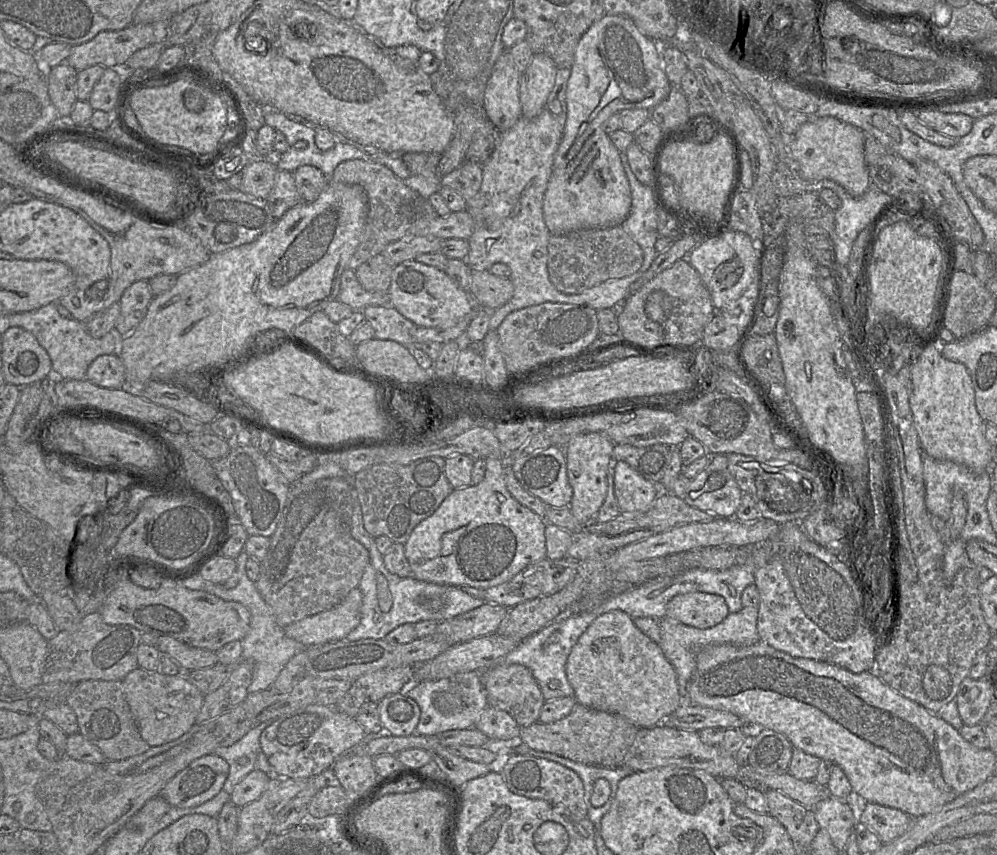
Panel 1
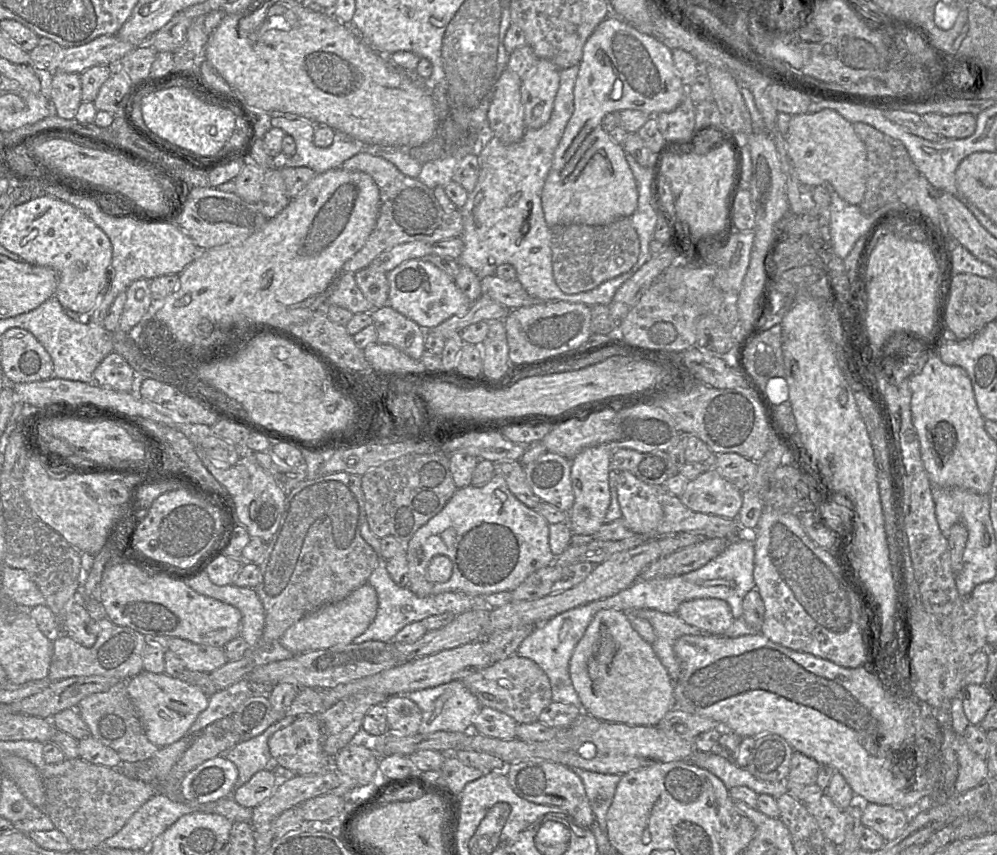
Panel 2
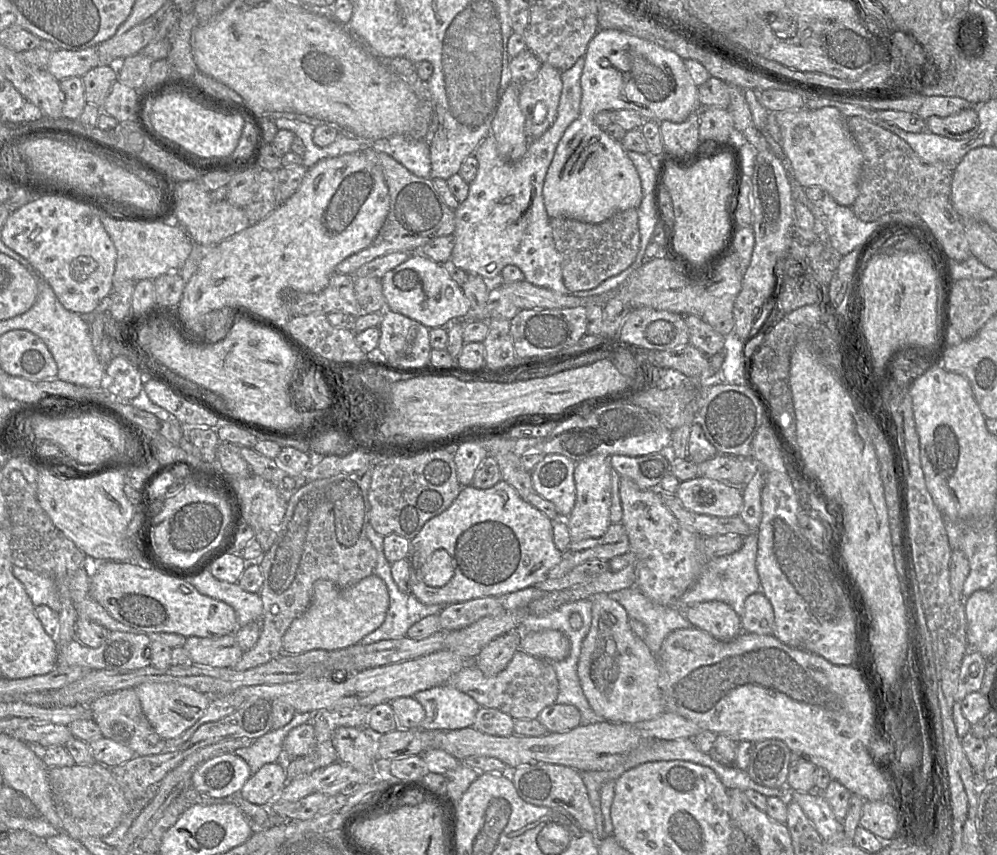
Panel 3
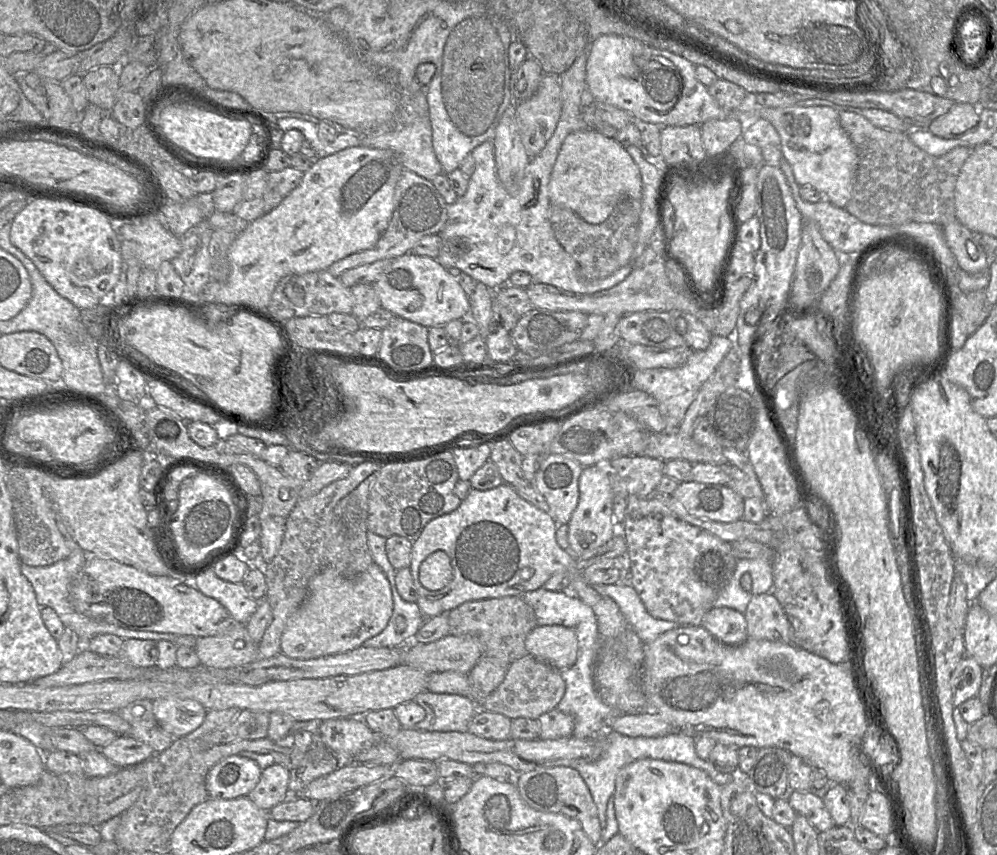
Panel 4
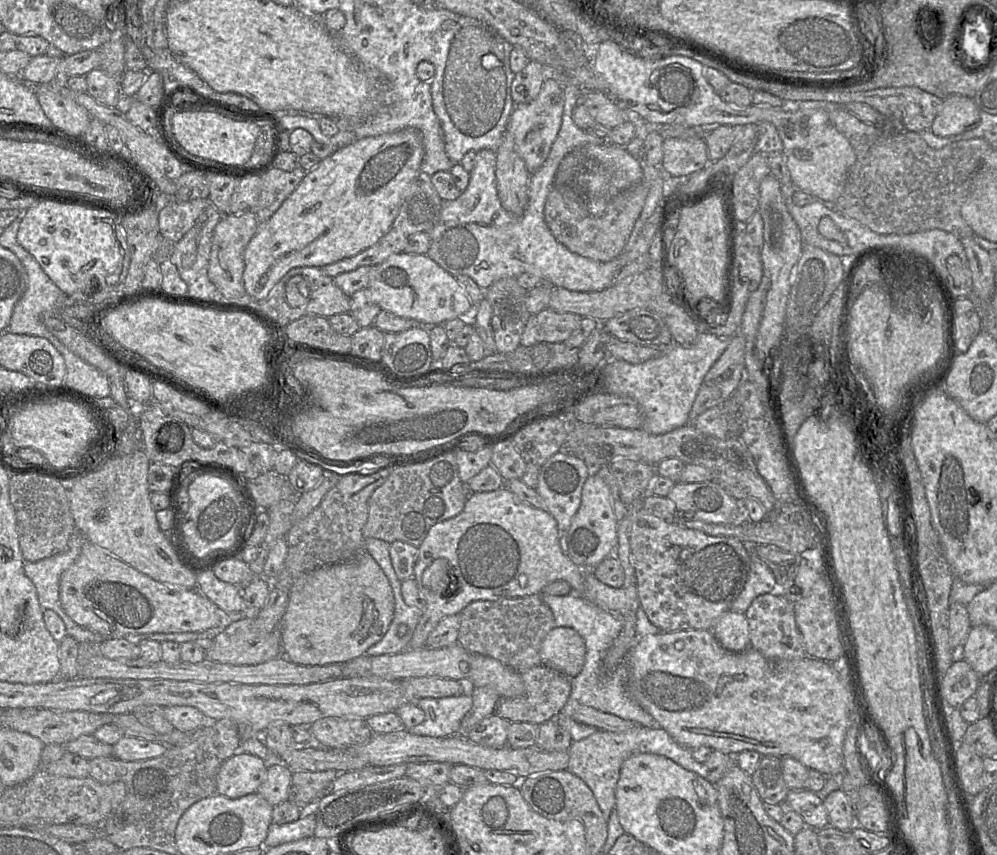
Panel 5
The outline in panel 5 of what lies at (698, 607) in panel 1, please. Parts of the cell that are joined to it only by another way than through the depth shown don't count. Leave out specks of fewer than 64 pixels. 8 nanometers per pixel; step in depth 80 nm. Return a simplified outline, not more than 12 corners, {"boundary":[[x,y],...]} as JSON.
{"boundary":[[728,611],[711,628],[729,652],[750,648],[744,614]]}

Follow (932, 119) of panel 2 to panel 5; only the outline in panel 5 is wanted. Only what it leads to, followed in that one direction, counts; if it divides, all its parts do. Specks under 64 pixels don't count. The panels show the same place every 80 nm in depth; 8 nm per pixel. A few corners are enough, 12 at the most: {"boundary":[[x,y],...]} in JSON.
{"boundary":[[973,98],[943,100],[930,131],[939,137],[978,126]]}

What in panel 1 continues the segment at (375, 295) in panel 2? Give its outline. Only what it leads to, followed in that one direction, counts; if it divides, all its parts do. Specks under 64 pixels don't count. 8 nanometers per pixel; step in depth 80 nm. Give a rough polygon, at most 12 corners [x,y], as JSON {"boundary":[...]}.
{"boundary":[[382,254],[356,270],[367,291],[388,292],[394,267]]}

